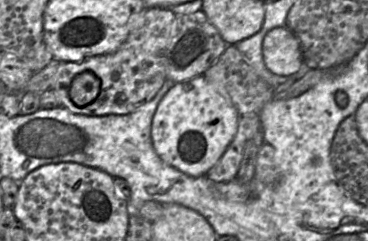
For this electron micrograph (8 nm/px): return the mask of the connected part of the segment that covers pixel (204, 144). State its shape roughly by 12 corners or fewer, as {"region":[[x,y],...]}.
{"region":[[204,76],[176,83],[151,123],[157,155],[206,175],[240,115]]}

